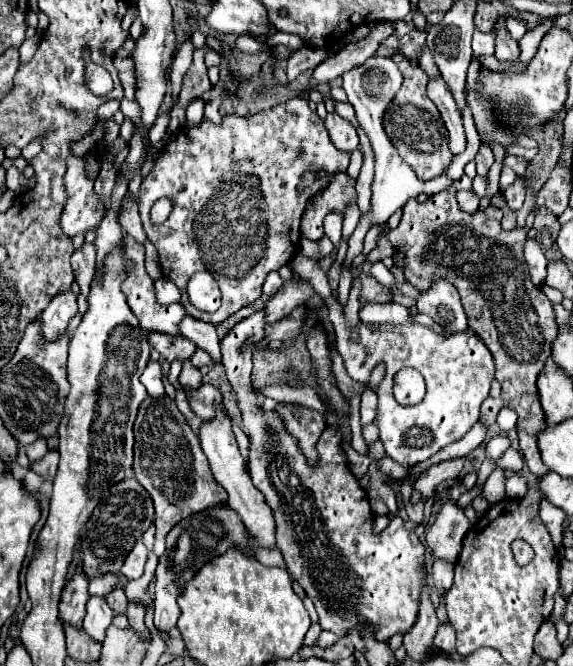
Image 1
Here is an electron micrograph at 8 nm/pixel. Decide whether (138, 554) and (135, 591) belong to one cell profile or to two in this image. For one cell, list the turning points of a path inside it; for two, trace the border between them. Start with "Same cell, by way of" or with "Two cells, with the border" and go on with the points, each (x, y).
Two cells, with the border (130, 581), (139, 579), (141, 578), (141, 576), (143, 576), (144, 569), (148, 560), (148, 553)

